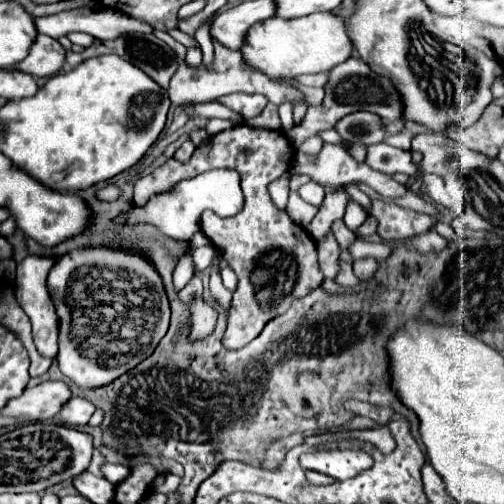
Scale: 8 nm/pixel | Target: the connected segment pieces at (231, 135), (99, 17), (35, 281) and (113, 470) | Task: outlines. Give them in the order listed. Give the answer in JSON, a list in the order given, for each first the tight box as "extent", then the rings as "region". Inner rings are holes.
[{"extent":[134,125,324,349],"region":[[[236,125],[196,147],[188,163],[168,159],[152,173],[134,181],[134,203],[142,207],[152,195],[172,189],[172,183],[190,179],[204,171],[228,167],[240,173],[242,191],[246,197],[244,209],[238,215],[226,219],[218,217],[211,210],[204,211],[202,215],[202,233],[212,241],[212,245],[220,251],[220,257],[238,277],[238,287],[234,291],[232,309],[228,315],[228,329],[222,337],[222,345],[226,349],[242,349],[248,345],[262,333],[270,319],[288,311],[292,297],[304,297],[324,281],[318,269],[316,243],[300,225],[288,217],[288,213],[282,213],[274,207],[266,189],[270,181],[286,173],[290,153],[292,145],[282,131]]]},{"extent":[36,9,154,39],"region":[[[72,9],[50,17],[36,17],[36,27],[40,33],[54,39],[68,35],[72,31],[84,31],[96,39],[116,39],[128,31],[154,31],[152,25],[120,13],[116,9]]]},{"extent":[14,255,58,359],"region":[[[26,255],[26,258],[17,264],[14,285],[15,297],[18,299],[20,307],[26,311],[26,315],[32,321],[32,333],[34,333],[36,349],[44,357],[54,359],[58,355],[58,317],[56,317],[56,311],[54,311],[52,299],[46,291],[46,279],[55,259],[48,257],[39,260],[37,263],[34,257],[40,257],[40,255]],[[40,271],[42,271],[42,277],[36,277],[36,275],[40,275]]]},{"extent":[102,463,130,485],"region":[[[104,463],[104,465],[102,465],[102,475],[104,475],[104,479],[108,479],[112,485],[118,485],[120,481],[124,481],[128,473],[130,473],[130,469],[124,467],[124,465],[120,465],[120,463]]]}]

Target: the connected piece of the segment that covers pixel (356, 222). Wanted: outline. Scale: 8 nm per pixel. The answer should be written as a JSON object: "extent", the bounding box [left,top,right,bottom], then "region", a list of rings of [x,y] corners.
{"extent":[344,199,368,231],"region":[[[350,199],[346,205],[346,213],[344,213],[344,223],[348,225],[348,229],[356,231],[366,221],[366,217],[368,217],[368,213],[362,209],[362,205],[358,205],[354,199]]]}

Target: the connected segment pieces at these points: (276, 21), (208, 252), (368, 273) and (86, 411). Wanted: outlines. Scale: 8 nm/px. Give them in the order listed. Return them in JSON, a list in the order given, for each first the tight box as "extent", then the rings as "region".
[{"extent":[242,11,354,79],"region":[[[324,11],[300,19],[272,17],[268,21],[252,25],[242,53],[246,63],[254,69],[266,73],[272,79],[284,79],[304,73],[328,73],[338,63],[346,61],[352,55],[352,49],[354,45],[346,31],[346,19],[334,15],[332,11]]]},{"extent":[192,245,216,271],"region":[[[204,245],[204,247],[198,247],[198,249],[192,249],[192,257],[194,257],[194,263],[196,263],[196,271],[204,271],[206,265],[212,263],[214,253],[216,253],[216,249],[212,245]]]},{"extent":[354,257,376,281],"region":[[[366,257],[366,259],[358,259],[354,261],[354,275],[360,279],[360,281],[370,281],[374,277],[374,271],[376,271],[376,261]]]},{"extent":[60,397,96,425],"region":[[[72,397],[60,411],[60,421],[64,425],[86,425],[92,417],[92,413],[96,411],[96,407],[92,403],[88,403],[82,397]]]}]

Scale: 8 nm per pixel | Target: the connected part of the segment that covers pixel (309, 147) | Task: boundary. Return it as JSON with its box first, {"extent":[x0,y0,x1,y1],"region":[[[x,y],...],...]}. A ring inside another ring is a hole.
{"extent":[298,136,323,157],"region":[[[312,136],[306,139],[306,141],[304,141],[304,143],[298,149],[305,154],[314,157],[318,155],[323,144],[323,140],[318,139],[318,136]]]}

